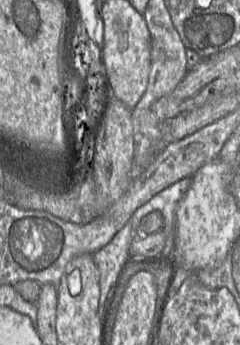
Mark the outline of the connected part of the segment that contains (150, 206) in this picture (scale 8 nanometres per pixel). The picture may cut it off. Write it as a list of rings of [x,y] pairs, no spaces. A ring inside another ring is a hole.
[[[185,177],[172,185],[168,186],[158,194],[153,196],[148,202],[140,206],[132,214],[129,222],[136,231],[144,216],[153,212],[160,211],[163,215],[162,231],[174,236],[176,226],[176,208],[191,185],[191,177]]]

